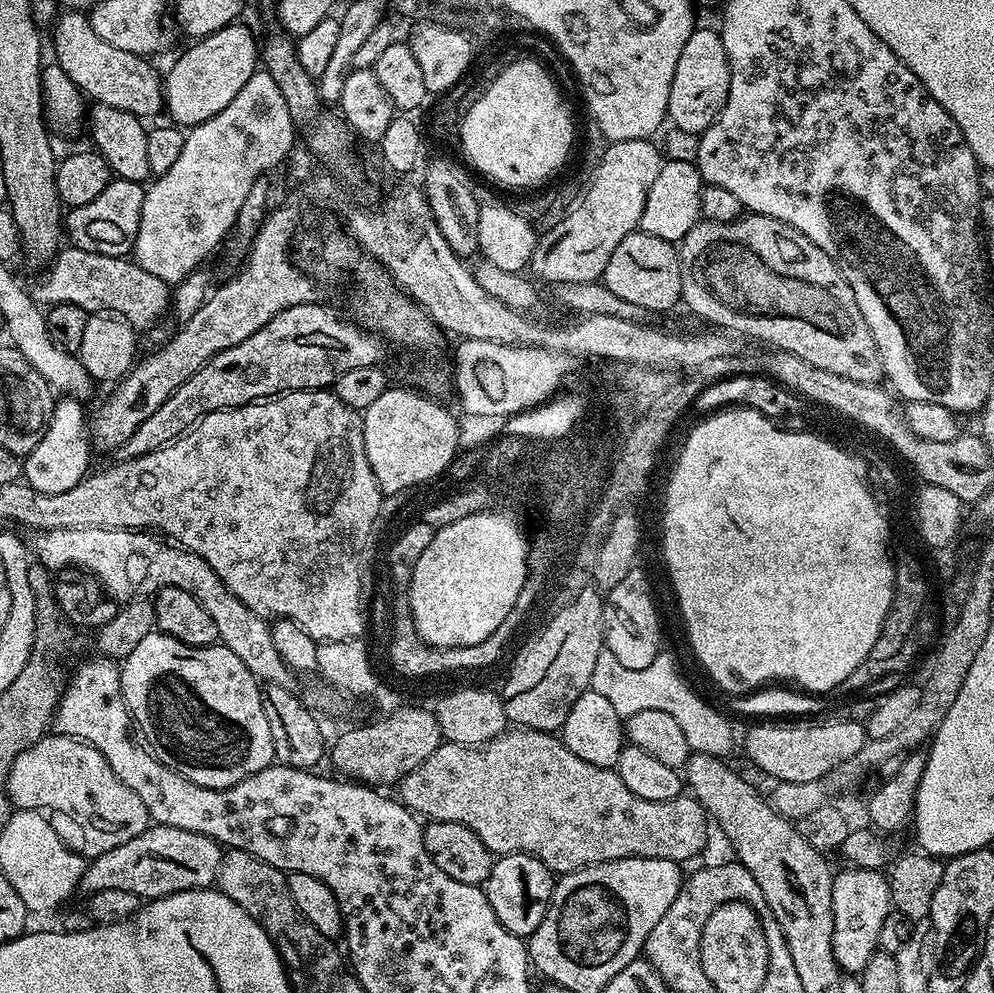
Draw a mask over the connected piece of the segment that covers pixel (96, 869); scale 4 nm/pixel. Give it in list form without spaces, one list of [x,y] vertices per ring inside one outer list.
[[[153,823],[138,838],[130,838],[130,842],[114,846],[114,850],[95,853],[93,860],[87,861],[79,891],[91,894],[98,890],[127,890],[147,902],[186,890],[210,888],[215,885],[221,855],[221,845],[206,834]]]

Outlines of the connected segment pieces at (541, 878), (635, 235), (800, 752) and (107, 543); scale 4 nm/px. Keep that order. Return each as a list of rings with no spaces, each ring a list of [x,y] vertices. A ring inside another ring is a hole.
[[[510,854],[499,857],[490,870],[490,878],[482,885],[494,914],[506,930],[516,936],[527,938],[542,922],[548,909],[554,887],[554,874],[541,860],[530,854]]]
[[[634,231],[626,234],[606,263],[602,283],[610,292],[625,302],[634,302],[645,308],[649,314],[668,312],[675,304],[681,303],[680,258],[678,248],[671,240],[654,238],[654,234]]]
[[[780,718],[775,722],[756,722],[752,729],[744,736],[744,752],[748,755],[748,760],[756,768],[761,768],[768,776],[773,776],[773,781],[785,784],[786,782],[814,782],[822,780],[829,776],[831,772],[842,762],[846,762],[850,758],[854,758],[854,754],[858,754],[858,750],[862,750],[866,739],[866,728],[863,723],[860,724],[856,720],[822,720],[824,718]]]
[[[37,528],[29,536],[27,547],[36,551],[35,559],[45,568],[55,570],[72,567],[68,569],[91,576],[100,582],[104,593],[116,601],[117,605],[155,597],[163,588],[186,590],[186,594],[195,598],[202,610],[214,618],[214,626],[218,626],[220,635],[219,643],[234,650],[234,654],[238,654],[238,658],[242,658],[244,665],[256,675],[257,681],[264,684],[289,683],[290,670],[274,650],[269,621],[247,608],[224,585],[222,578],[210,570],[208,563],[198,558],[198,554],[188,552],[151,531],[130,528]]]

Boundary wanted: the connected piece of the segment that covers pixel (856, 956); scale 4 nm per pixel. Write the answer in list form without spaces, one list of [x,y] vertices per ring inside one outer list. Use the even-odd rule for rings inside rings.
[[[851,866],[845,869],[845,872],[837,871],[832,877],[832,949],[841,973],[858,974],[878,951],[882,922],[892,908],[892,895],[883,871]]]

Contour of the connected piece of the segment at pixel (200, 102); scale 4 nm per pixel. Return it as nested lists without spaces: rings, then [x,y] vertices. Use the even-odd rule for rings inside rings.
[[[237,22],[218,30],[214,34],[205,36],[202,40],[189,43],[189,48],[177,58],[169,70],[168,76],[163,77],[164,85],[164,108],[173,125],[183,126],[190,129],[196,124],[206,122],[218,114],[218,110],[226,110],[230,102],[238,95],[238,90],[250,82],[250,78],[258,71],[258,40],[252,37],[250,29],[244,25],[244,22]]]

